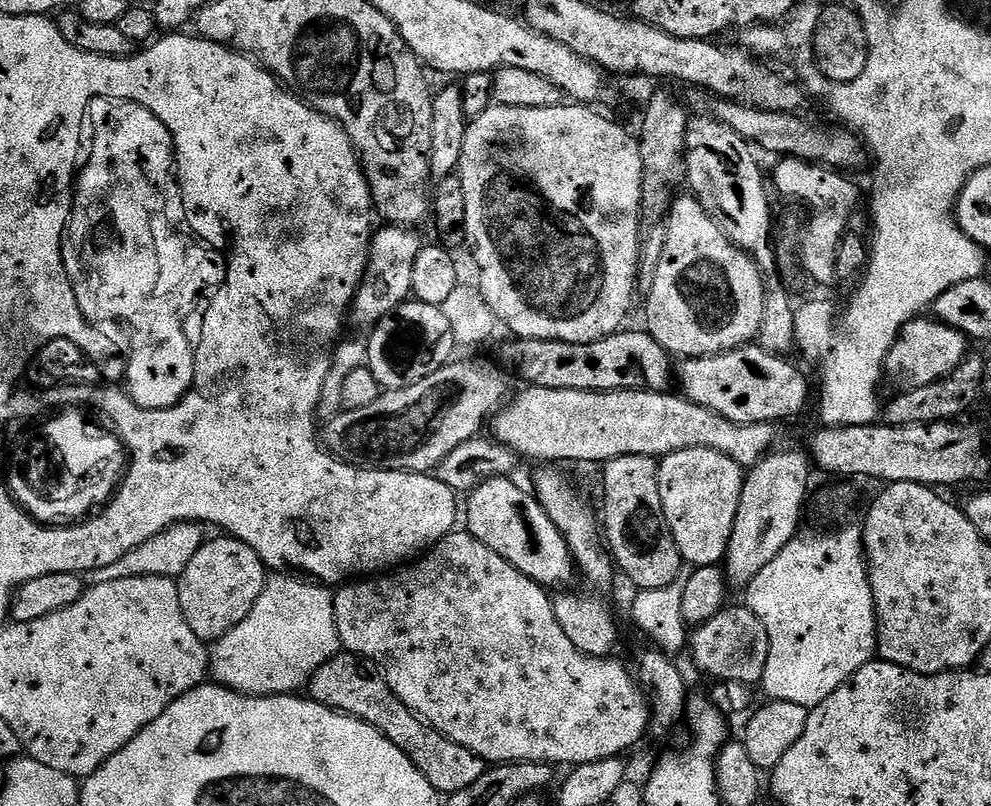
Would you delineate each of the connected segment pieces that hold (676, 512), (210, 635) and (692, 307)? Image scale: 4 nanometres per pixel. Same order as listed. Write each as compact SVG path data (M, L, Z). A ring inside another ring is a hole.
M705 448L678 450L674 454L663 457L659 461L659 466L658 490L662 494L662 506L672 537L676 539L681 561L698 568L720 564L728 555L730 534L734 530L734 518L738 514L738 502L742 498L745 469L741 468L738 462L734 462L734 458L726 458L726 454L718 450Z
M227 534L217 536L220 536L217 540L205 539L201 548L194 554L194 558L190 559L185 572L176 580L178 602L182 602L182 614L186 614L190 630L194 630L194 634L198 634L198 638L205 642L221 640L226 633L234 630L238 622L242 622L246 614L254 610L254 602L258 602L266 583L266 575L264 576L266 565L255 550Z
M681 194L672 203L666 221L666 242L658 262L654 290L646 298L648 304L647 331L673 357L691 358L716 356L751 345L759 337L764 317L766 276L748 253L743 252L728 235L712 221L699 200L691 194Z

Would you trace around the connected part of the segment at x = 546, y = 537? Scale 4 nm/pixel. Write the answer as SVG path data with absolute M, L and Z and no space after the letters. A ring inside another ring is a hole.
M506 476L490 478L471 492L467 497L468 524L466 524L466 530L474 538L478 538L478 542L490 546L490 550L494 550L494 554L506 558L506 562L510 562L510 566L514 566L522 574L529 576L534 583L541 586L564 584L571 578L572 572L574 576L572 551L562 538L558 526L554 526L554 522L546 514L540 501L531 491L523 492L514 481L515 479Z

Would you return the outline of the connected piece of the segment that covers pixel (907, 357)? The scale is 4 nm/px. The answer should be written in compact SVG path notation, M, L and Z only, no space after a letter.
M917 318L909 322L901 330L890 354L884 359L887 383L889 380L896 387L896 390L930 386L941 380L943 376L950 375L969 355L969 337L954 330L949 324L943 324L941 320L924 319L928 318Z

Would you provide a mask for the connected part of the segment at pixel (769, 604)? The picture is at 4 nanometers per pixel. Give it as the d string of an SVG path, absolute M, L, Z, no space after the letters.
M848 524L837 532L797 534L782 554L754 578L750 586L752 613L766 626L770 638L770 654L762 681L768 700L798 702L809 710L817 708L838 686L842 686L862 666L872 663L877 655L876 603L868 581L868 565L864 559L864 533Z

